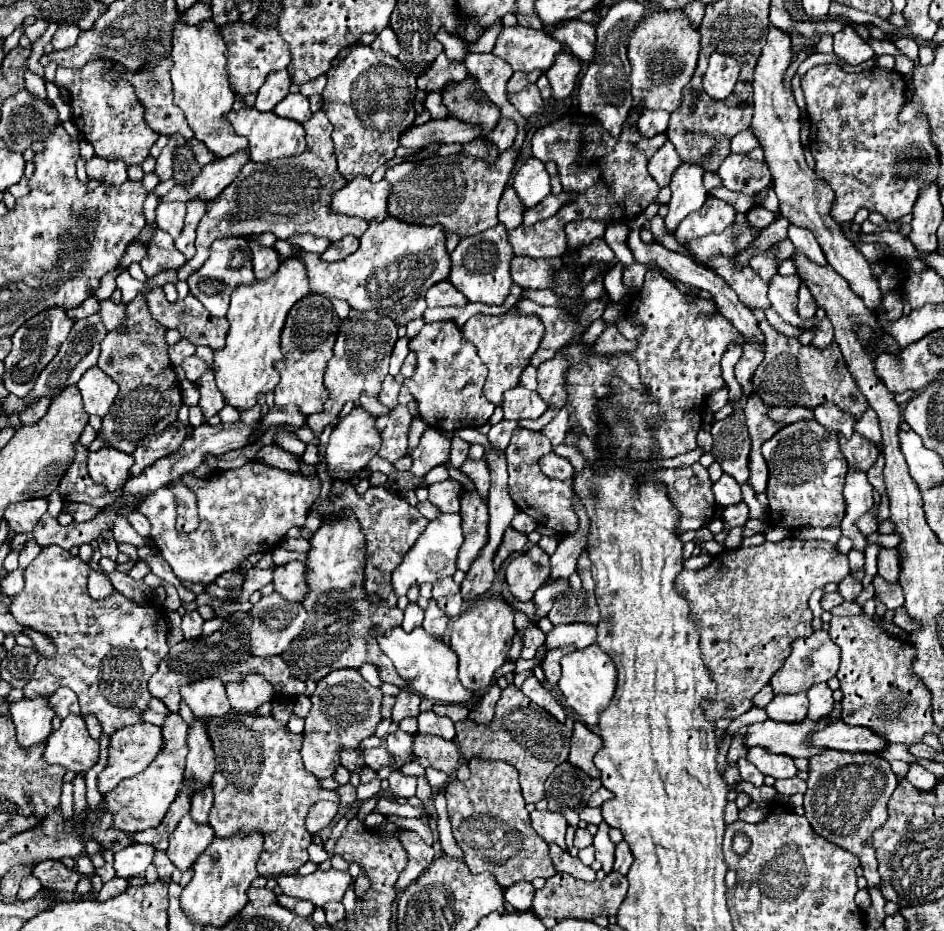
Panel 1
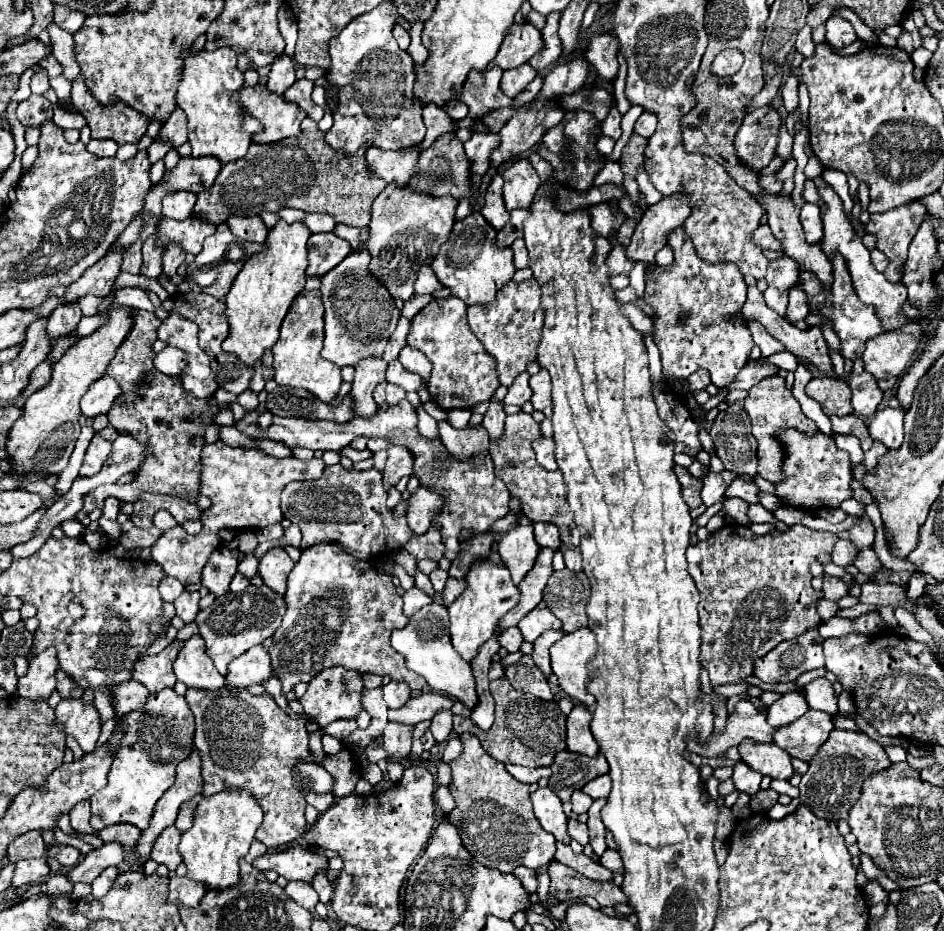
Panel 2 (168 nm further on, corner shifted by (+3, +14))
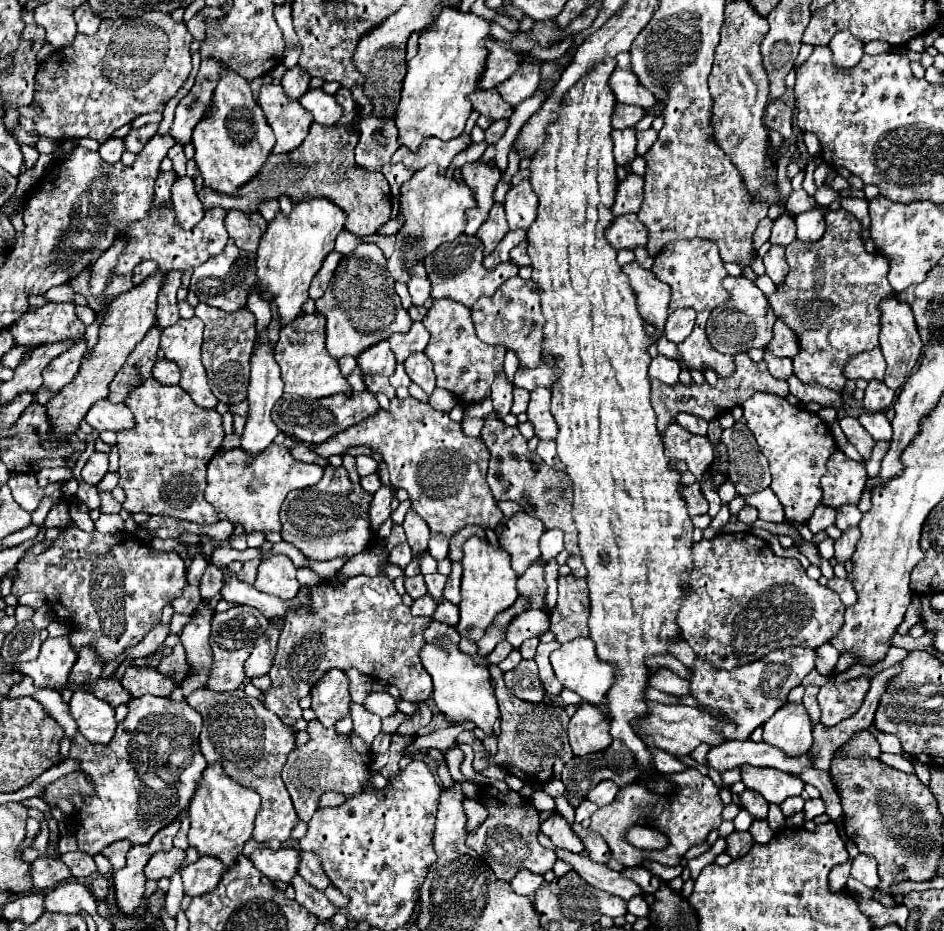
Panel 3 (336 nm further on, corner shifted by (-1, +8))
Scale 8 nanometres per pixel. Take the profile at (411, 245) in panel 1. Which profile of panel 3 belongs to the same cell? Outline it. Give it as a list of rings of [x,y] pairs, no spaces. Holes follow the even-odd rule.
[[[428,165],[412,175],[410,181],[400,187],[400,207],[398,215],[402,217],[402,227],[396,233],[396,251],[388,259],[388,271],[394,281],[408,283],[410,267],[418,261],[424,261],[426,255],[434,253],[438,245],[454,241],[464,233],[466,227],[466,209],[474,207],[476,201],[466,183],[458,183],[454,179],[442,177],[436,173],[436,165]]]

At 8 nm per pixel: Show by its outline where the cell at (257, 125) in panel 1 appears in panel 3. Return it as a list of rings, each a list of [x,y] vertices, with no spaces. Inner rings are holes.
[[[262,85],[258,105],[276,135],[276,145],[272,149],[274,153],[292,151],[306,139],[312,115],[298,101],[286,97],[280,85]]]

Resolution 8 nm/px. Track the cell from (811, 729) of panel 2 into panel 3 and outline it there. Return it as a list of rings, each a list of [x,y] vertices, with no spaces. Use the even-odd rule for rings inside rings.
[[[752,739],[726,741],[718,747],[712,747],[708,753],[708,761],[716,771],[742,767],[748,763],[748,765],[758,765],[758,767],[774,767],[774,769],[798,775],[804,769],[814,767],[814,759],[810,751],[806,755],[798,755],[798,759],[790,759],[790,755],[782,755],[778,747],[770,747],[764,741],[754,743]]]

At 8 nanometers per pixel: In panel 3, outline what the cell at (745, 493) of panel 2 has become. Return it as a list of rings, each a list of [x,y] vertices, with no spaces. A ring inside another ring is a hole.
[[[762,489],[754,495],[748,495],[744,497],[746,505],[752,505],[758,509],[758,517],[762,521],[774,521],[774,523],[780,523],[784,519],[784,511],[782,511],[782,505],[780,501],[776,499],[776,495],[770,491],[770,489]]]

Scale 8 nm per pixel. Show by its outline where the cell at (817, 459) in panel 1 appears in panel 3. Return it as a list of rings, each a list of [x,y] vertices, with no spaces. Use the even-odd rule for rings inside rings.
[[[836,451],[834,455],[830,455],[828,471],[820,479],[822,505],[828,507],[858,505],[866,481],[868,477],[864,465],[848,459],[842,451]]]

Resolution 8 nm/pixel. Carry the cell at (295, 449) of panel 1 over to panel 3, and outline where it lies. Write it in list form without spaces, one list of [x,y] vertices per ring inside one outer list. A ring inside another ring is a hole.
[[[394,397],[390,401],[390,409],[384,411],[380,409],[374,417],[358,423],[358,427],[350,427],[350,431],[342,431],[342,435],[334,435],[334,439],[326,439],[320,445],[314,443],[310,449],[320,455],[320,457],[330,457],[330,455],[346,455],[346,449],[358,447],[358,445],[368,445],[374,451],[382,455],[382,459],[388,463],[390,469],[390,483],[398,489],[406,489],[412,501],[412,509],[428,523],[430,527],[430,553],[436,561],[448,559],[448,549],[450,549],[450,539],[454,533],[458,533],[466,525],[478,525],[482,529],[496,529],[504,513],[498,507],[498,501],[494,495],[490,495],[490,485],[486,483],[486,473],[488,473],[488,459],[490,453],[486,451],[486,445],[482,439],[476,437],[466,437],[462,433],[460,423],[452,421],[448,413],[432,409],[428,403],[420,403],[414,397],[408,399],[398,399]]]

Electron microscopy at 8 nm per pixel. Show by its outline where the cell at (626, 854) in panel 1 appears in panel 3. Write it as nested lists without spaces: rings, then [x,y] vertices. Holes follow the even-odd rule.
[[[624,867],[620,871],[620,875],[626,875],[628,879],[632,879],[634,883],[638,883],[638,887],[642,887],[642,891],[648,895],[652,891],[658,889],[660,885],[660,879],[656,875],[652,875],[648,869],[644,867]]]

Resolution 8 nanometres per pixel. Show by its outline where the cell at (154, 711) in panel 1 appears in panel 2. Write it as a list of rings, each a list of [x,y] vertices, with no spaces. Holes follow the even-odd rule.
[[[134,679],[114,687],[112,693],[114,693],[112,695],[112,701],[114,701],[112,707],[116,711],[116,717],[122,717],[122,715],[134,711],[148,697],[148,689],[144,685],[138,685]]]

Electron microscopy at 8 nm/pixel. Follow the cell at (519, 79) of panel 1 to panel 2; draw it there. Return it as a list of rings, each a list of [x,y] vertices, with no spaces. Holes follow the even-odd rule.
[[[550,13],[546,17],[546,45],[528,61],[528,65],[532,65],[538,73],[546,73],[550,71],[562,55],[562,41],[558,37],[558,17],[560,13]]]

